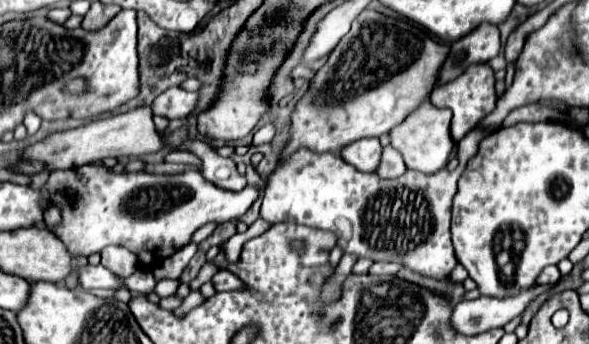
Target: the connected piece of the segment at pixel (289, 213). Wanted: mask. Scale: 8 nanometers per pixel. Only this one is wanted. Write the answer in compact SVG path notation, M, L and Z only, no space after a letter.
M475 128L457 144L459 166L451 172L439 170L435 174L421 174L417 170L407 170L393 180L359 172L337 154L313 154L301 148L269 176L261 218L269 224L295 222L331 230L343 254L355 254L357 258L369 258L373 262L397 262L421 276L443 280L457 266L449 234L451 202L457 192L457 180L487 134L489 128Z

